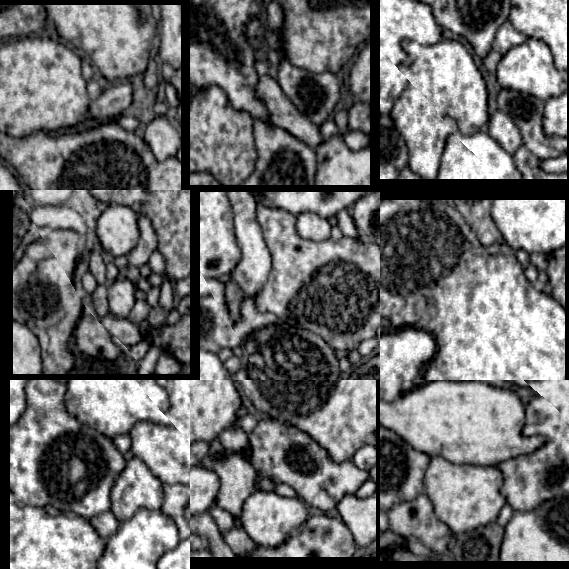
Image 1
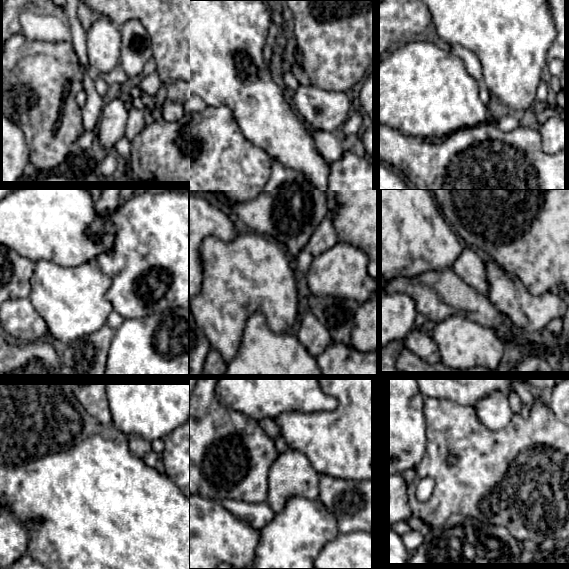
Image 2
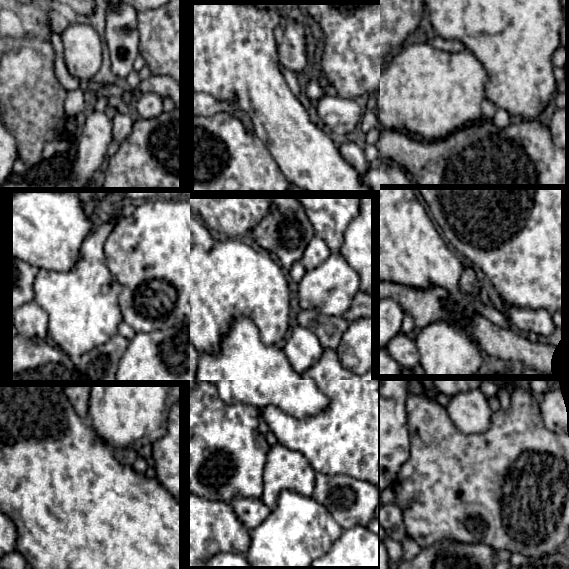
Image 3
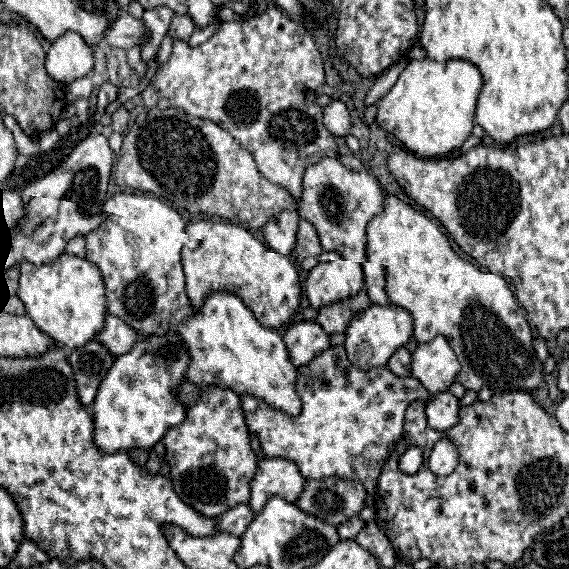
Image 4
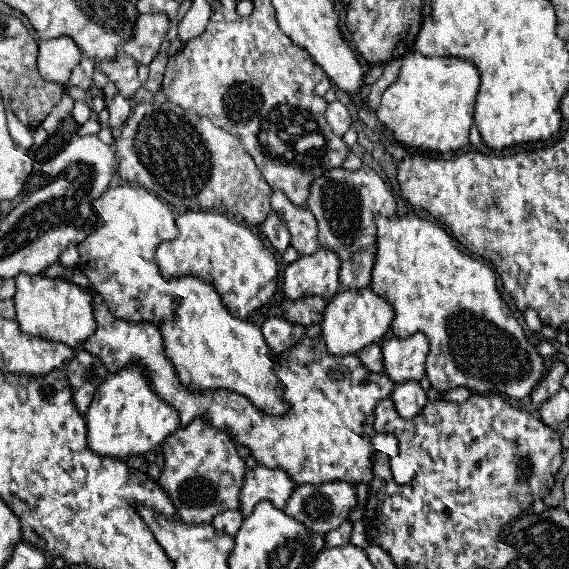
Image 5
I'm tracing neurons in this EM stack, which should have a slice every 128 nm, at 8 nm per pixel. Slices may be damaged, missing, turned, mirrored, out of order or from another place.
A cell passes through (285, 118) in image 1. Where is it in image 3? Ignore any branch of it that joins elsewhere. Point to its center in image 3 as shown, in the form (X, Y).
(352, 153)

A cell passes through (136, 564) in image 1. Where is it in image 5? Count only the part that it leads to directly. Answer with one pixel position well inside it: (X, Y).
(269, 543)

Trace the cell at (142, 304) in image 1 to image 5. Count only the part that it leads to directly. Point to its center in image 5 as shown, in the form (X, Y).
(120, 108)

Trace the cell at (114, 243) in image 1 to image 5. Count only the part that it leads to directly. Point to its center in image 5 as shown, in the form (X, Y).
(57, 58)

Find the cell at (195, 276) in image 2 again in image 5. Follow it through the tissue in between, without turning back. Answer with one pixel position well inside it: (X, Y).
(130, 262)

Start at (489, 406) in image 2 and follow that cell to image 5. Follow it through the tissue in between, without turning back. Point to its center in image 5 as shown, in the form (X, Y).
(410, 399)

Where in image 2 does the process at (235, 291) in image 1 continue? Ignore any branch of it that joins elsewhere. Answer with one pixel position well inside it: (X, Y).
(533, 478)

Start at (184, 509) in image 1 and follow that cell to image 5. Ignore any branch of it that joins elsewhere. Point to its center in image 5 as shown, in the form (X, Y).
(322, 508)

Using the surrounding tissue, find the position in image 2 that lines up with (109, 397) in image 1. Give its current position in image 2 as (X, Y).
(276, 388)

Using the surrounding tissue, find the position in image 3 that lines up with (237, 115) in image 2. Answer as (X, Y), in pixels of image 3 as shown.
(249, 118)

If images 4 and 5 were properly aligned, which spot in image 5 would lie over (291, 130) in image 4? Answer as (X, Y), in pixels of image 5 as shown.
(290, 124)

